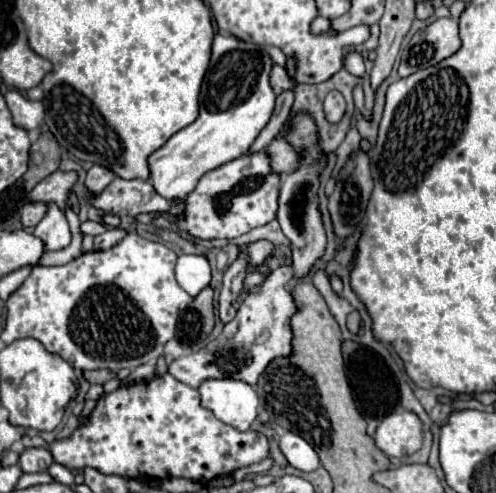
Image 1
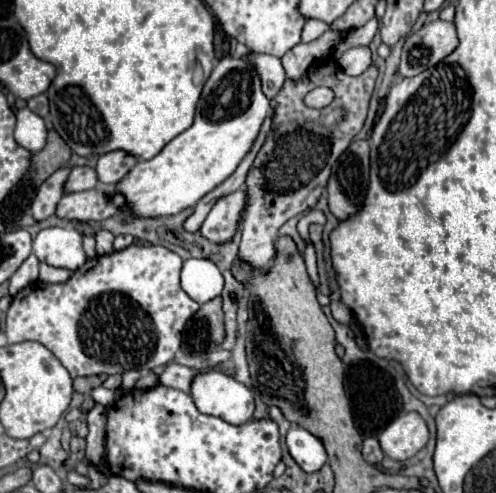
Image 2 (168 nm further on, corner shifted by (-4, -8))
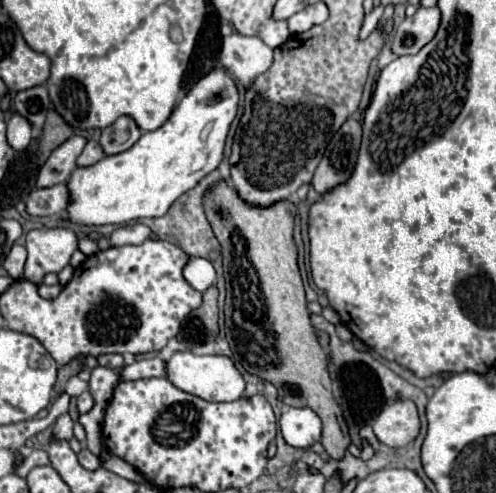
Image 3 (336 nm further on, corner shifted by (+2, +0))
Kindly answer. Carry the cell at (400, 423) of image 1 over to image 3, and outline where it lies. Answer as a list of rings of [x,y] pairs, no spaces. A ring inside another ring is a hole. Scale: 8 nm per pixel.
[[[398,400],[392,406],[386,406],[372,428],[376,438],[390,448],[402,448],[414,442],[420,432],[416,404],[412,400]]]

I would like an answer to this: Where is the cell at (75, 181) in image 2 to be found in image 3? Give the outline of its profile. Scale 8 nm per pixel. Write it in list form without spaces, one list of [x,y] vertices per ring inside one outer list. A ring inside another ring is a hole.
[[[90,140],[90,142],[86,144],[86,148],[82,150],[82,154],[78,156],[76,166],[78,166],[78,168],[86,168],[86,166],[90,166],[90,164],[96,164],[96,162],[102,160],[102,158],[104,158],[104,152],[102,152],[100,144]]]

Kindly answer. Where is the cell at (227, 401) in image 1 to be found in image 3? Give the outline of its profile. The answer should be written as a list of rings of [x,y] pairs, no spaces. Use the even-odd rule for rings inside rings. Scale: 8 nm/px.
[[[174,352],[166,362],[168,380],[180,390],[194,394],[206,402],[234,402],[244,394],[244,378],[226,356],[196,356],[192,352]]]

